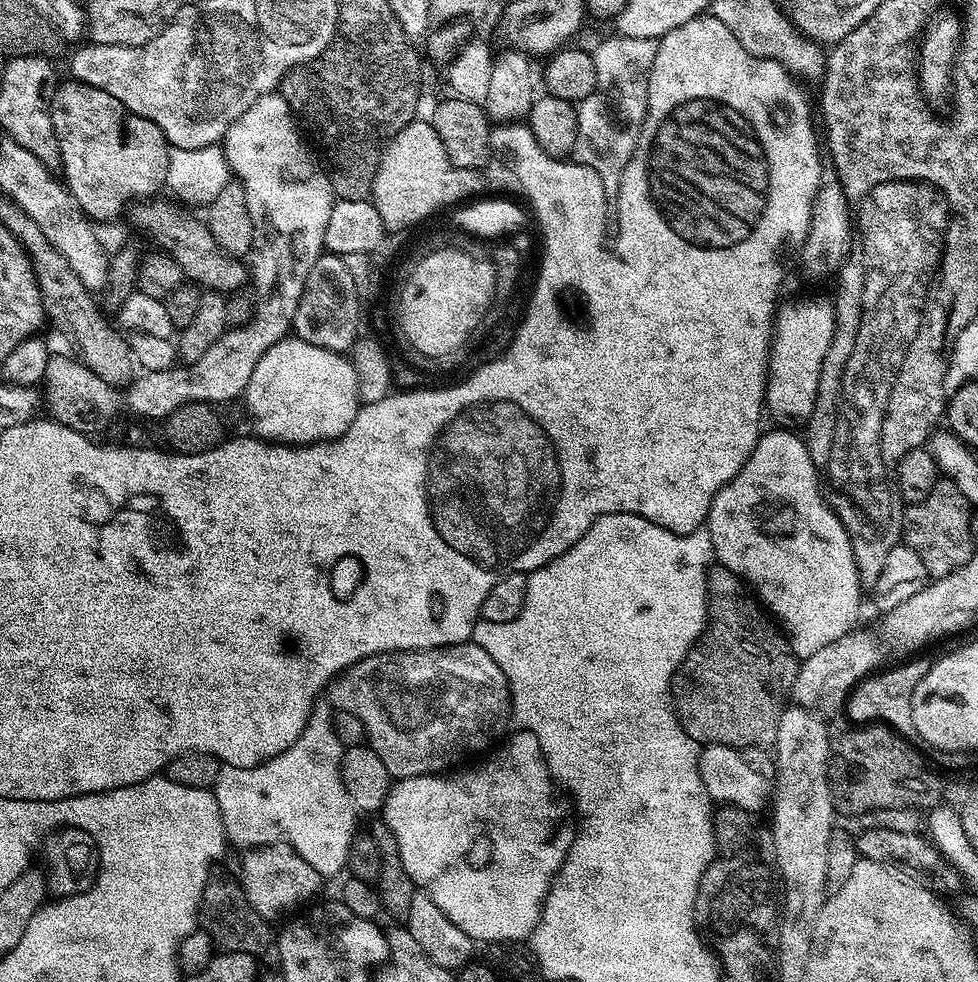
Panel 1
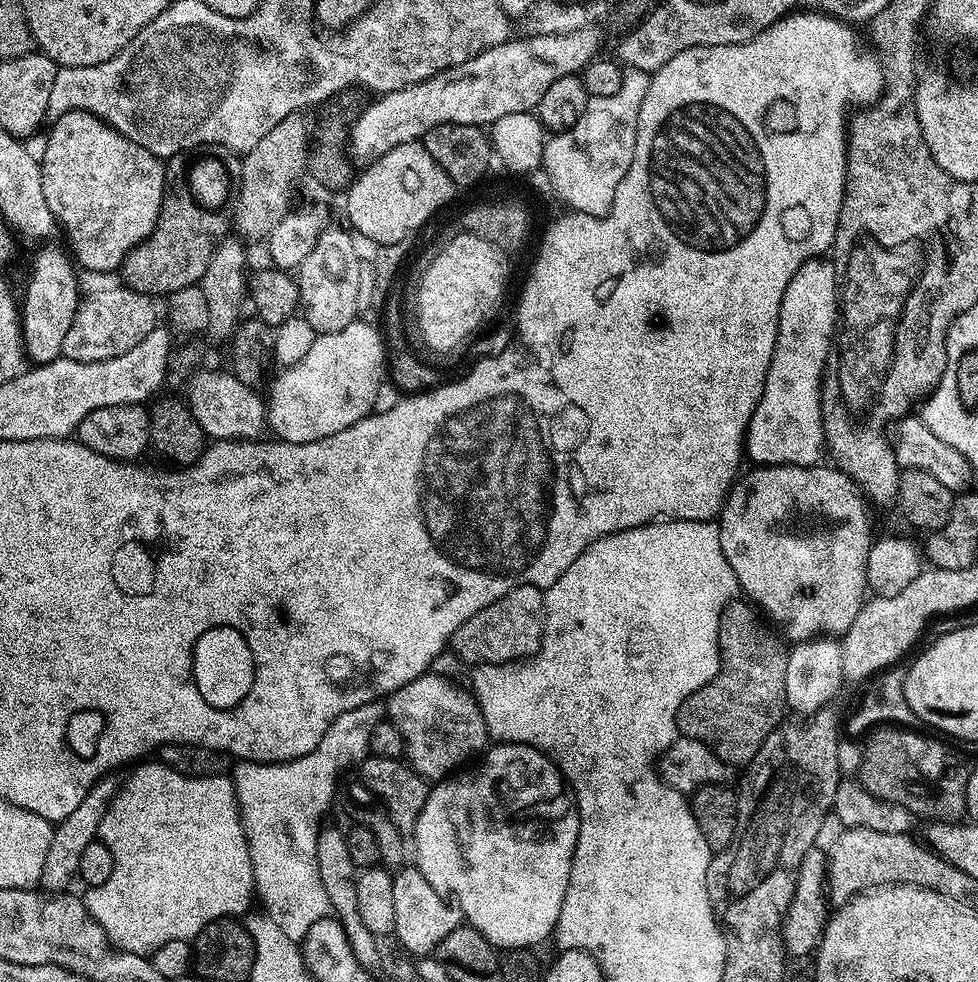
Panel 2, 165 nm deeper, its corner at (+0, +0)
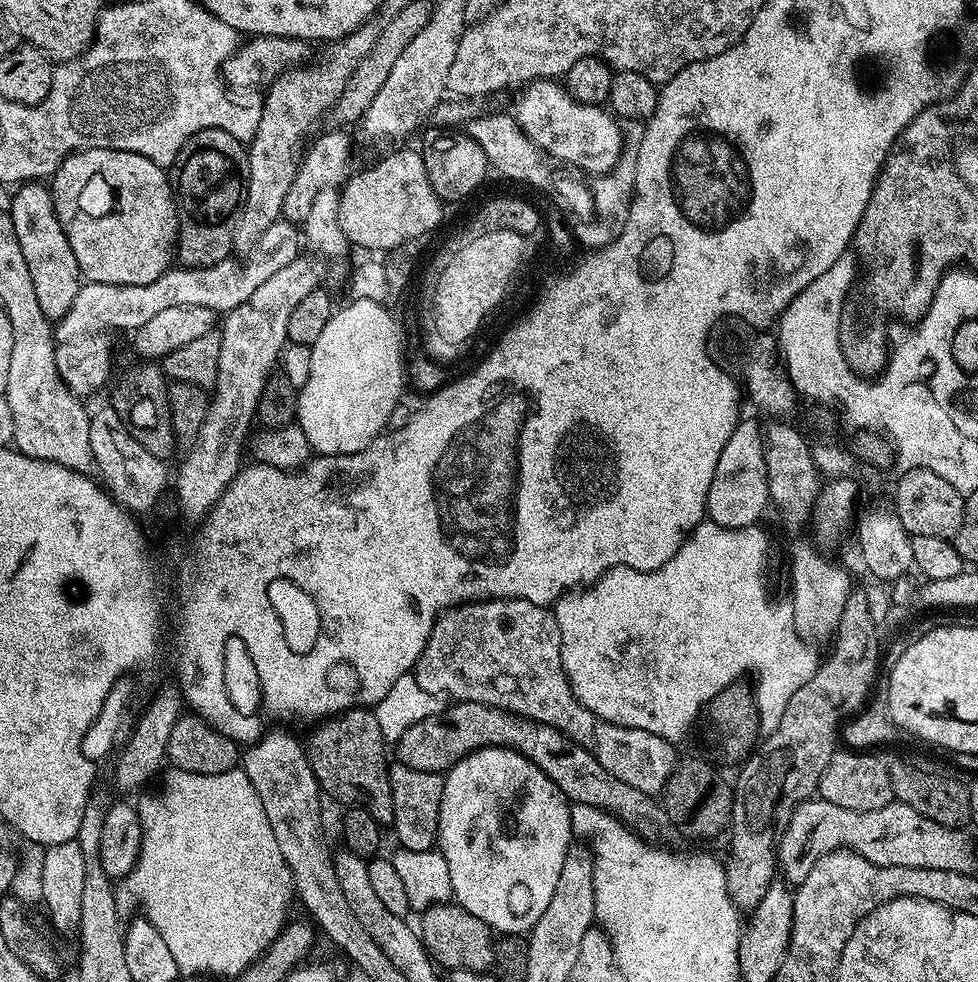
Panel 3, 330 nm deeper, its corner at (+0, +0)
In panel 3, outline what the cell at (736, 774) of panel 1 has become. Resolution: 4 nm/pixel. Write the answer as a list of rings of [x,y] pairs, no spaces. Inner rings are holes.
[[[474,600],[467,604],[450,608],[447,612],[442,612],[436,617],[434,626],[430,630],[430,638],[426,642],[426,646],[416,663],[414,675],[418,686],[422,686],[422,690],[426,690],[435,696],[441,698],[453,696],[451,699],[456,702],[469,700],[470,702],[478,702],[479,704],[489,704],[492,708],[500,708],[504,712],[514,712],[518,716],[523,716],[525,720],[533,720],[539,724],[556,728],[574,742],[578,742],[578,746],[590,750],[594,754],[594,758],[598,758],[598,762],[602,762],[603,768],[610,770],[610,774],[614,774],[614,778],[618,778],[618,782],[626,782],[626,786],[634,786],[634,790],[642,790],[642,794],[646,794],[647,796],[659,797],[663,793],[666,782],[672,777],[672,772],[678,763],[678,755],[676,756],[677,745],[671,740],[664,740],[662,737],[650,734],[646,730],[622,728],[617,724],[611,724],[602,718],[598,718],[590,710],[586,710],[586,706],[582,706],[582,702],[578,702],[578,698],[568,681],[568,675],[564,673],[561,646],[562,638],[558,630],[556,613],[551,607],[535,604],[534,602],[526,602],[525,600]]]

